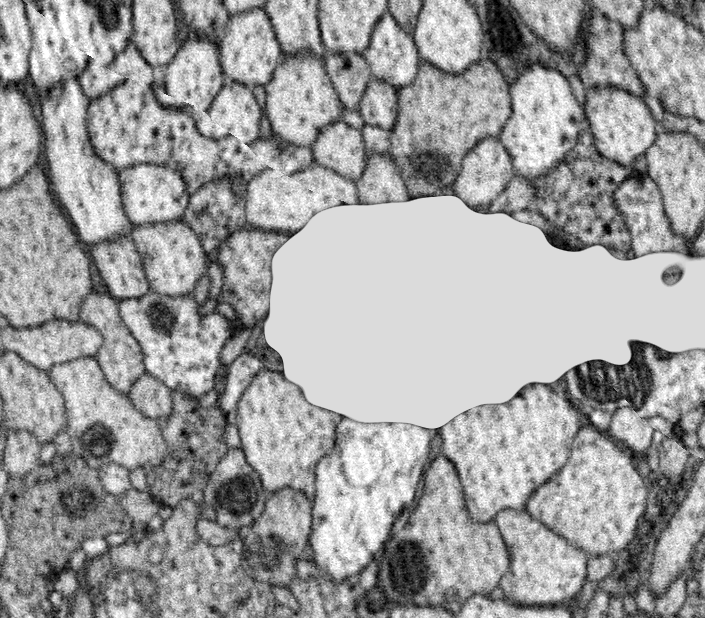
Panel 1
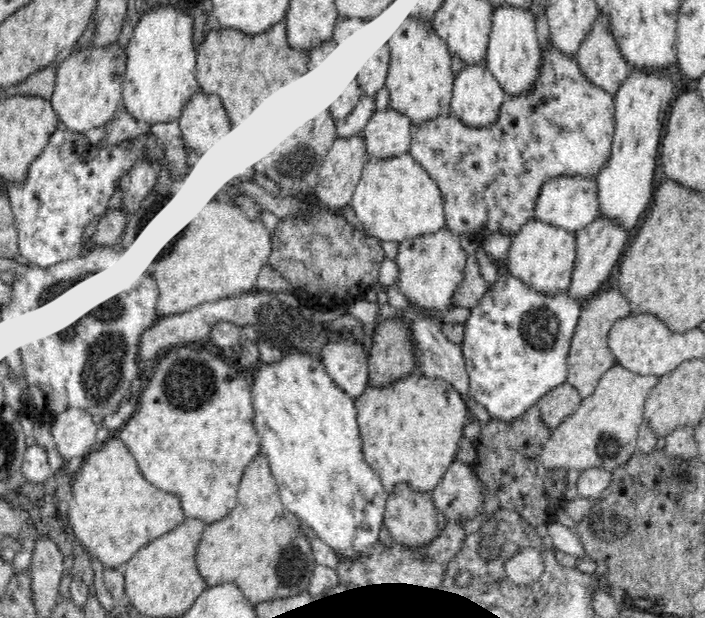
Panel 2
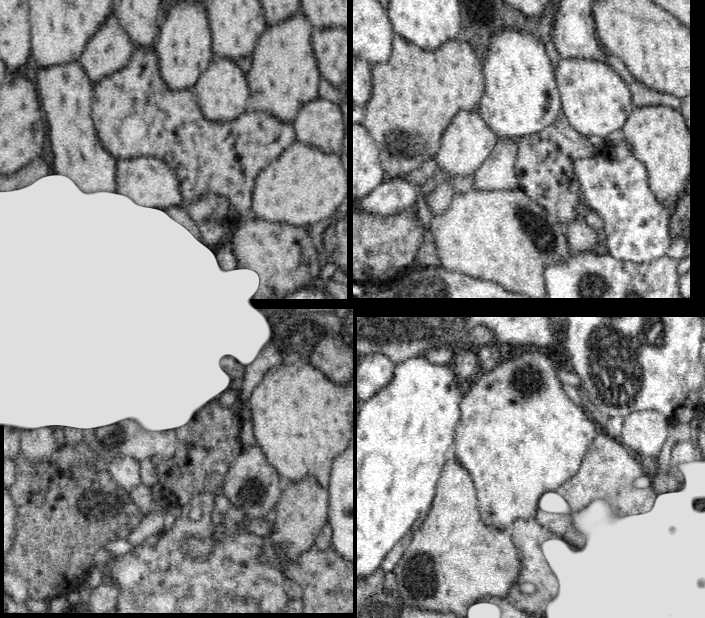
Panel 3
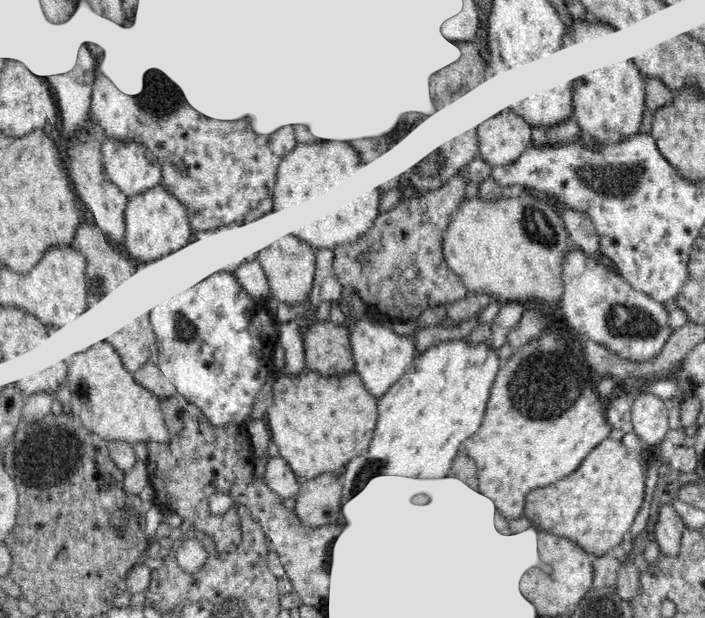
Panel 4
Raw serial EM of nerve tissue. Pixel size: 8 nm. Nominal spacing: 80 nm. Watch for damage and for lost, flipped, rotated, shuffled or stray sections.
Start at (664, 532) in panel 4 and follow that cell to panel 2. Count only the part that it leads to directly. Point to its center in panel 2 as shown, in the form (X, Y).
(48, 569)

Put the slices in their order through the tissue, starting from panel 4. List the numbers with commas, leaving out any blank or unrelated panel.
4, 2, 3, 1

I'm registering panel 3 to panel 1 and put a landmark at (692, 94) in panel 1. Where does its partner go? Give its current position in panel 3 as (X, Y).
(669, 77)

